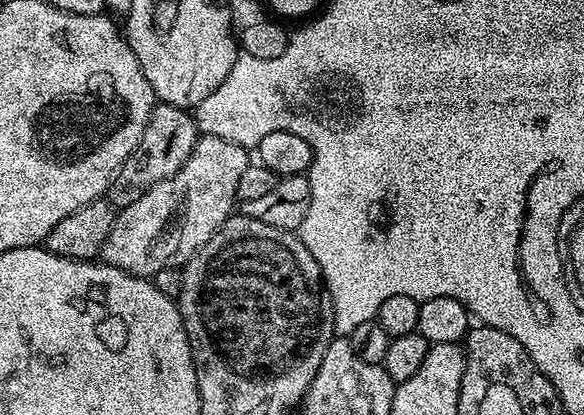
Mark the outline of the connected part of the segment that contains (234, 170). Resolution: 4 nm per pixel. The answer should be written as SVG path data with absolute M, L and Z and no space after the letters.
M198 136L187 163L183 163L183 167L179 167L179 171L175 171L171 179L155 183L155 187L151 187L147 195L135 199L135 203L116 214L111 235L107 235L107 243L103 243L101 248L100 260L111 267L146 279L151 279L164 269L184 267L219 232L221 226L230 220L229 212L235 209L237 201L239 178L251 164L251 157L245 153L248 153L246 146L236 145L222 137Z

